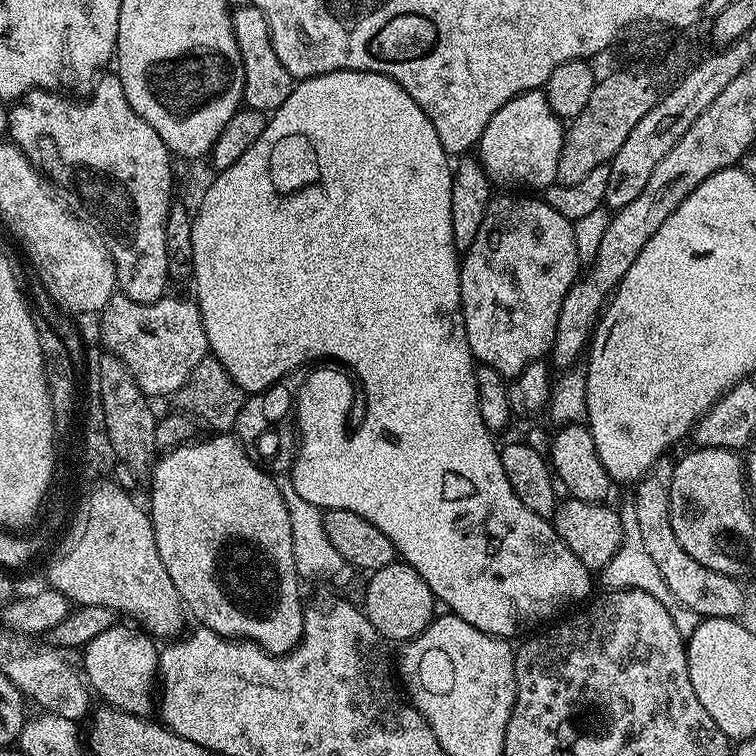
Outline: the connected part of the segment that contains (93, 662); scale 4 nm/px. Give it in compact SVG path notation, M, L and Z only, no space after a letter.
M117 626L102 630L98 638L90 638L82 649L82 676L87 687L104 699L101 701L105 705L116 708L119 712L131 712L134 716L147 717L151 713L148 711L151 708L153 711L154 708L151 686L158 680L158 644L149 633L139 627L131 627Z

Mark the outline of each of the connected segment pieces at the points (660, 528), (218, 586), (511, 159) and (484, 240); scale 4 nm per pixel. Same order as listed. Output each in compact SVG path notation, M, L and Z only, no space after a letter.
M661 462L648 475L643 476L635 485L636 505L634 511L638 518L638 530L642 534L642 542L646 551L658 566L658 574L662 574L662 582L670 586L670 594L682 602L690 610L694 610L701 618L739 617L744 608L744 592L740 589L741 581L734 576L710 570L702 566L702 562L694 562L686 550L674 538L674 526L670 526L670 494L668 487L672 481L672 464Z
M212 434L209 440L200 438L195 442L182 444L178 448L165 451L161 456L164 457L161 460L159 457L150 469L150 477L152 476L152 508L150 507L152 529L158 546L158 554L166 566L166 574L170 574L170 578L178 590L183 607L189 613L192 611L200 619L197 621L203 627L209 628L211 632L216 632L220 636L258 644L265 652L271 652L273 656L283 656L284 653L291 652L304 632L305 605L300 604L300 584L296 581L298 573L290 538L289 515L286 514L286 504L280 494L277 481L275 479L272 481L259 468L261 465L244 451L239 440L232 434Z
M533 90L518 94L502 110L498 110L480 135L478 159L485 176L493 185L501 184L504 190L543 190L557 183L558 158L562 154L562 142L566 131L565 121L554 114L547 95L543 91Z
M493 195L488 201L482 224L474 234L474 242L463 249L460 260L460 309L464 315L472 359L498 370L498 374L505 378L516 377L526 370L526 366L536 360L544 360L551 353L562 302L576 283L582 268L576 253L573 221L558 214L558 210L554 210L542 198L531 200L528 196L531 195Z

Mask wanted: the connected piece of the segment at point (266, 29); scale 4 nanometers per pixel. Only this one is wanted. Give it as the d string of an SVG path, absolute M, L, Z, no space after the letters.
M244 2L241 8L233 7L232 29L238 42L238 50L242 54L244 67L244 99L243 103L249 108L265 114L275 112L286 98L290 98L294 87L294 77L288 73L286 66L278 62L278 54L274 54L274 42L270 38L270 26L262 14L251 2Z

